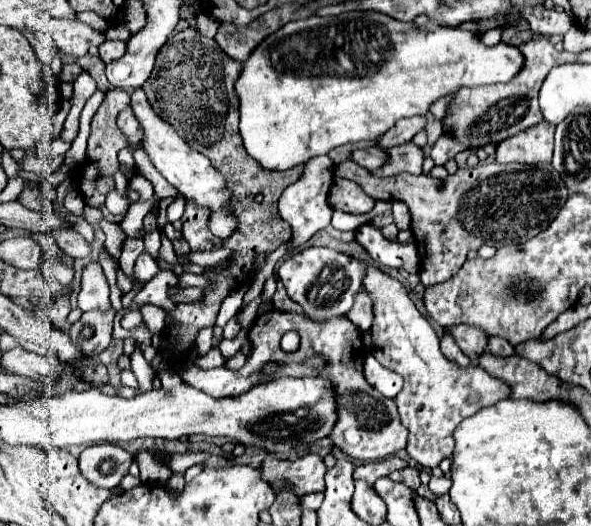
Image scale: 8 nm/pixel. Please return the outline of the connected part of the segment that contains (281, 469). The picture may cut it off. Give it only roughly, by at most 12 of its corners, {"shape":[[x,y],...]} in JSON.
{"shape":[[316,453],[266,457],[260,471],[276,491],[324,491],[326,465]]}

